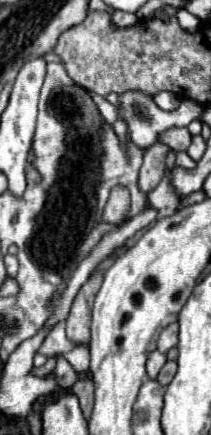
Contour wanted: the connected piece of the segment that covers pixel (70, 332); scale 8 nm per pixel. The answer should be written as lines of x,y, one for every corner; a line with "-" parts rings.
101,273
91,275
89,281
77,293
69,319
67,319
67,337
75,345
89,345
89,315
93,309
93,299
101,287

